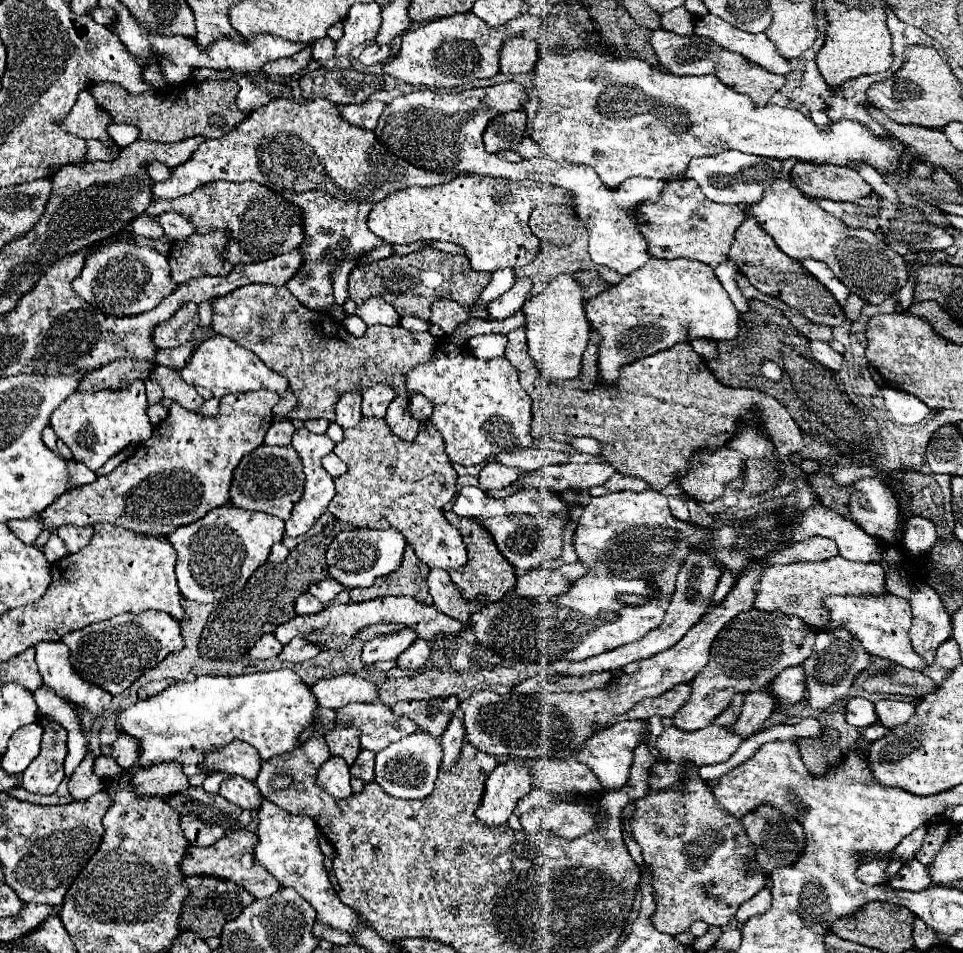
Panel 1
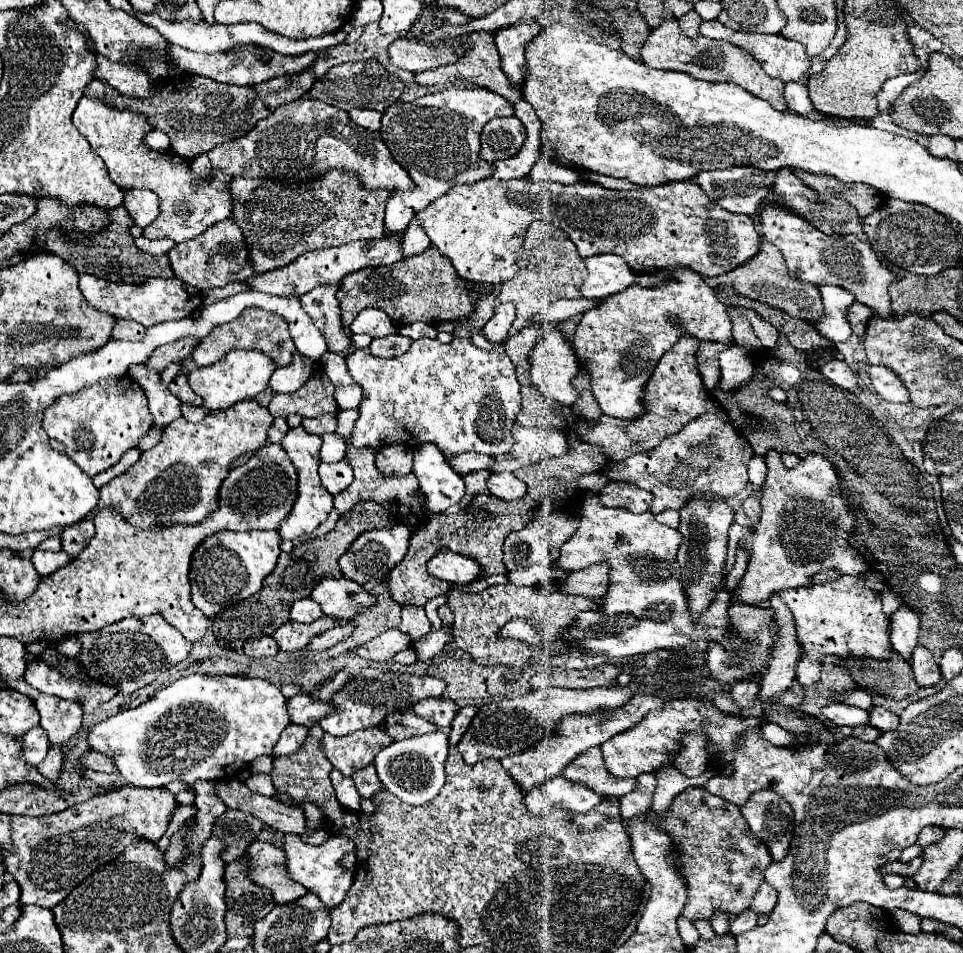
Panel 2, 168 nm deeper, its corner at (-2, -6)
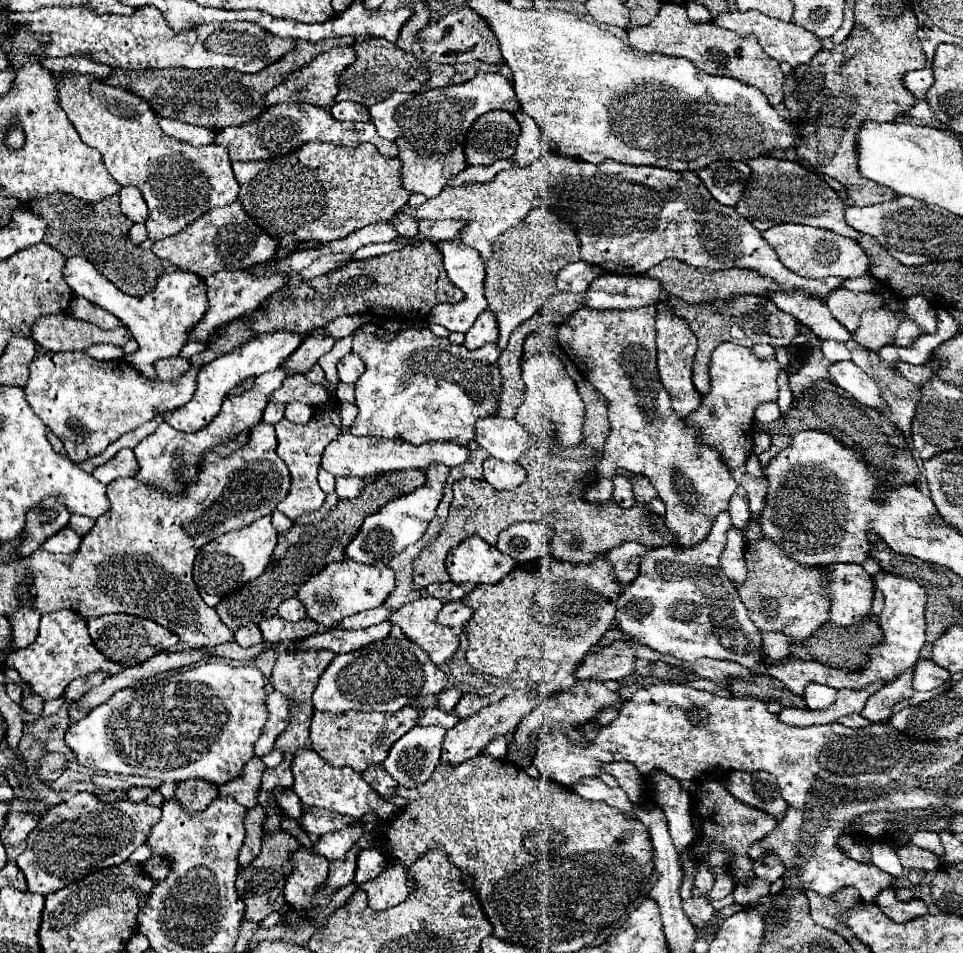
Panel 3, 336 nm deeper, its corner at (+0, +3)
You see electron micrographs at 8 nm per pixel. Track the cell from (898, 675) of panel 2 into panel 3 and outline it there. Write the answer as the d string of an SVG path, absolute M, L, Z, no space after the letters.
M866 617L866 621L862 621L856 627L842 627L842 625L836 625L832 621L826 621L802 645L808 651L808 655L818 663L832 665L832 667L838 667L838 669L856 669L858 671L860 665L866 665L866 659L868 659L866 649L880 643L880 639L882 639L882 631L878 629L878 625L870 617Z

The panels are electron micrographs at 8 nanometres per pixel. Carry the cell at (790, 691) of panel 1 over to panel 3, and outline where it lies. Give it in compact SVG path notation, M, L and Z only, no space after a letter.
M838 563L836 569L828 569L832 591L830 621L840 625L858 625L872 609L874 581L858 563Z

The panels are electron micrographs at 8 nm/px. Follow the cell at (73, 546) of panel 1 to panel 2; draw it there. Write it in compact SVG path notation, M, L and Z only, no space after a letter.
M82 520L74 526L68 526L64 530L64 534L60 536L62 540L62 550L66 554L70 554L70 558L76 558L86 546L88 542L94 538L94 524L92 520Z

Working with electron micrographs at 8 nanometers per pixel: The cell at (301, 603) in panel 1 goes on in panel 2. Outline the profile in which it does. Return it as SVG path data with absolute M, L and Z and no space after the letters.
M304 598L304 600L294 602L292 604L292 610L290 610L290 618L294 622L310 624L310 622L314 622L320 616L322 616L322 610L320 610L320 606L312 598Z

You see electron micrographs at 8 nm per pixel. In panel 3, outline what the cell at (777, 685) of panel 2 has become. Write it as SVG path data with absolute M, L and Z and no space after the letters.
M762 537L756 543L748 543L744 551L748 575L746 581L738 585L738 593L746 609L750 611L750 619L760 631L782 631L794 643L802 643L818 629L824 621L828 621L828 589L824 589L824 581L820 581L820 565L808 567L792 561L776 543Z

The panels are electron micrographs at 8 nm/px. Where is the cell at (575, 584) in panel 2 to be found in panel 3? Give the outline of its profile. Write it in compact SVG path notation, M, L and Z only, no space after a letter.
M628 541L628 543L608 551L606 557L622 585L632 583L638 577L638 571L640 571L638 567L640 567L640 561L646 555L646 551L648 551L646 545L640 545L634 541Z

